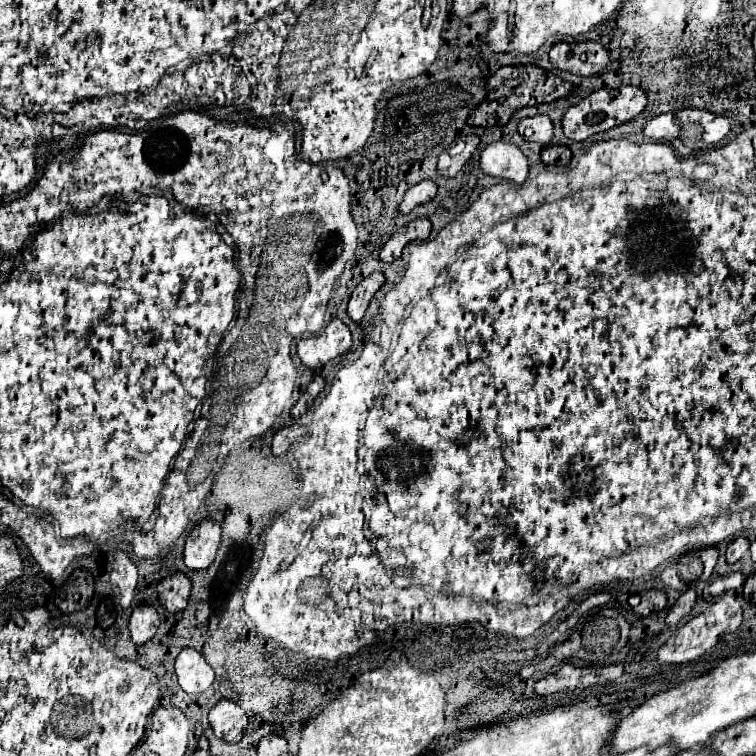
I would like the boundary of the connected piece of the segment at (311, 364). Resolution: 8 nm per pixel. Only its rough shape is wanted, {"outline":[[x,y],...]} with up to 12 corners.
{"outline":[[341,320],[321,336],[297,344],[307,368],[319,368],[345,354],[352,334]]}

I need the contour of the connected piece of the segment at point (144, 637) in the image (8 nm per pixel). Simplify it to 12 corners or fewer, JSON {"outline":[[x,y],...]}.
{"outline":[[141,604],[131,612],[133,644],[149,642],[159,628],[153,606]]}

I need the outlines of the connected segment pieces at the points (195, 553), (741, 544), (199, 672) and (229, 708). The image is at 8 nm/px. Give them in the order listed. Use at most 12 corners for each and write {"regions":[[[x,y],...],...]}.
{"regions":[[[201,520],[187,534],[183,562],[191,570],[213,564],[221,526]],[[743,536],[727,546],[729,564],[737,562],[747,550],[749,540]],[[185,648],[175,672],[187,694],[205,692],[215,680],[203,654]],[[221,700],[209,712],[217,738],[239,742],[247,716],[235,702]]]}

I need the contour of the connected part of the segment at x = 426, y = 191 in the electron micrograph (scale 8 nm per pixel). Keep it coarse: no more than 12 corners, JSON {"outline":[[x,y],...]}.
{"outline":[[423,180],[409,188],[397,212],[409,214],[415,206],[435,198],[437,184]]}

